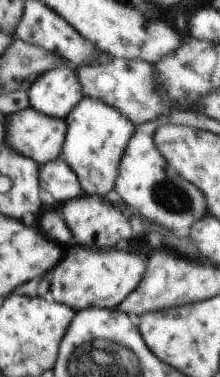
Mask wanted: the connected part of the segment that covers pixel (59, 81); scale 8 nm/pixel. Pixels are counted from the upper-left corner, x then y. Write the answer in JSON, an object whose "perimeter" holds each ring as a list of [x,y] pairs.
{"perimeter":[[[64,61],[40,75],[27,92],[30,106],[39,113],[65,119],[83,97],[74,67]]]}

